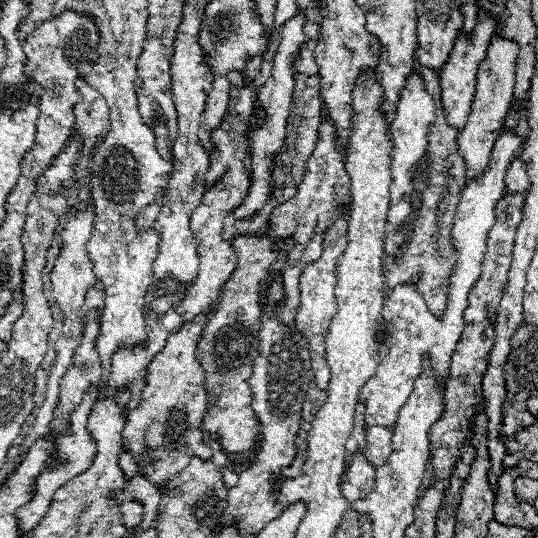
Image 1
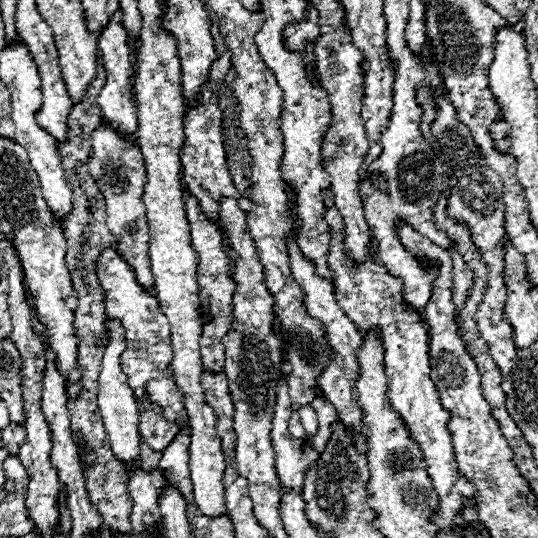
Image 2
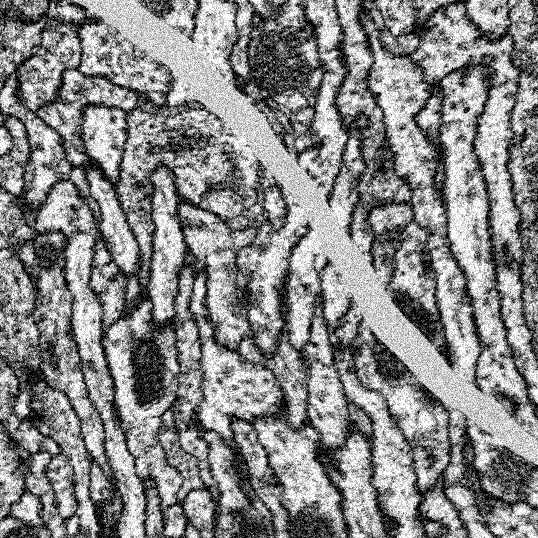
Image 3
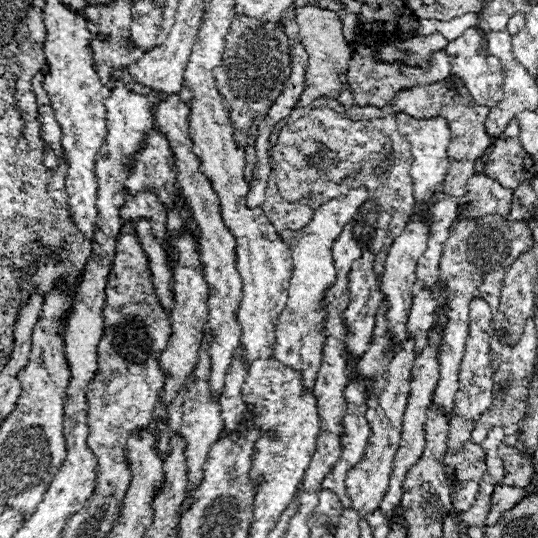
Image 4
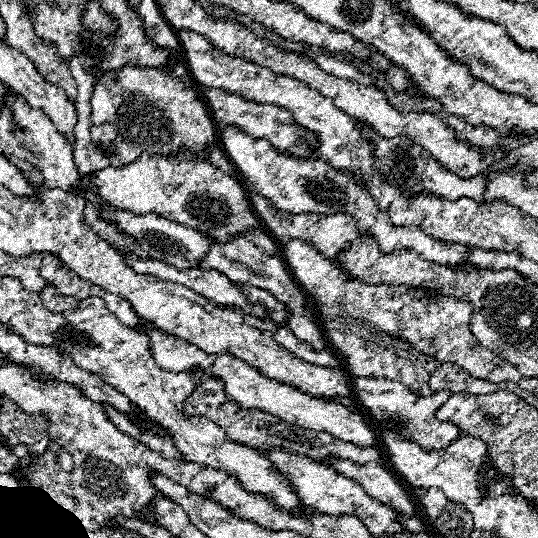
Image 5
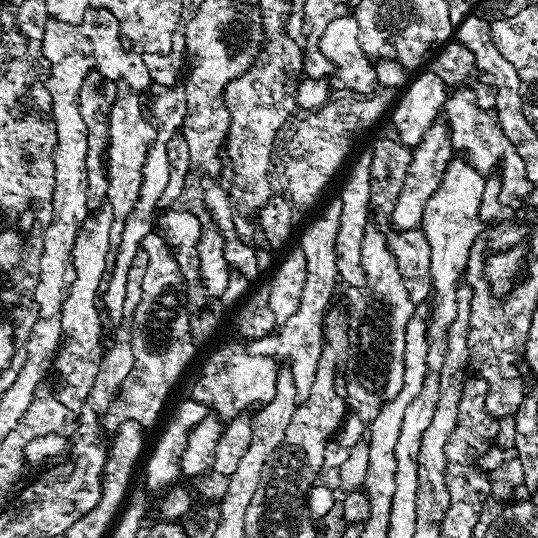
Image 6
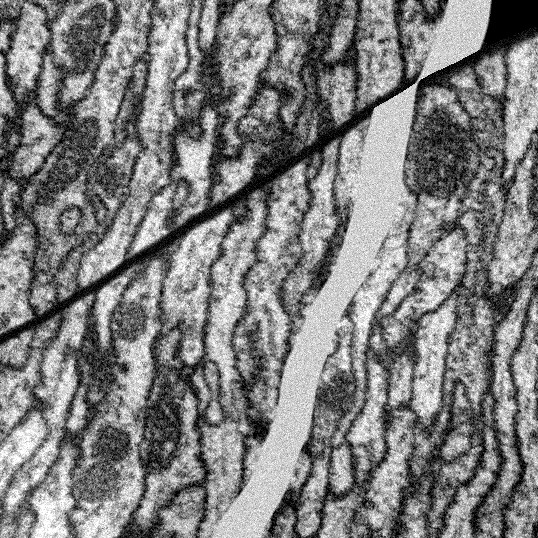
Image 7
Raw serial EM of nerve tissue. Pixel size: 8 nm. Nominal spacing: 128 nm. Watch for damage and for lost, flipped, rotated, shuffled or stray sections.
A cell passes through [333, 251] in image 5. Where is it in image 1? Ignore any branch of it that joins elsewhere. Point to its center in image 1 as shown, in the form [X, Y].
[217, 260]

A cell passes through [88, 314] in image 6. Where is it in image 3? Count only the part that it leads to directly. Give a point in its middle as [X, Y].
[504, 459]

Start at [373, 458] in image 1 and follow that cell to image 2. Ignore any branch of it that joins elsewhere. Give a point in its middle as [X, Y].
[157, 433]

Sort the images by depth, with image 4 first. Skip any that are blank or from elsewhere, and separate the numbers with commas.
4, 3, 6, 5, 1, 2, 7

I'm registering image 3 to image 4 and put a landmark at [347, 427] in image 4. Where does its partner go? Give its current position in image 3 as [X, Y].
[181, 432]

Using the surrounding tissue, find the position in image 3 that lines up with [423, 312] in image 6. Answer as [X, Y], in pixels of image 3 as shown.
[95, 334]

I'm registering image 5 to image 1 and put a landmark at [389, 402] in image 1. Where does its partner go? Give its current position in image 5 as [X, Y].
[111, 329]

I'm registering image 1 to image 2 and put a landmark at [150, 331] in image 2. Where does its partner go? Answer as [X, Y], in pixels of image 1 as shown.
[387, 331]

